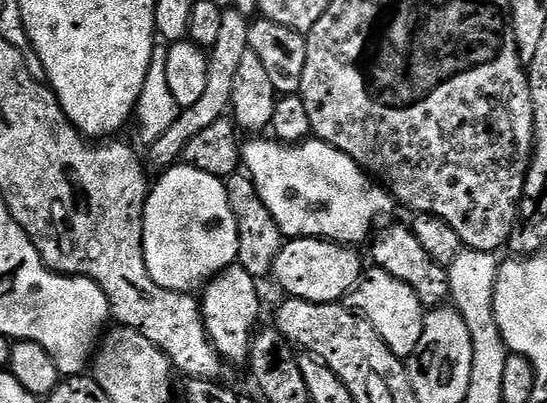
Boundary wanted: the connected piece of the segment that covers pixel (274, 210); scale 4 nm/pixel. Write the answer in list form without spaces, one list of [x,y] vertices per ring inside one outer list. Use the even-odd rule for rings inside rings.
[[[253,138],[253,140],[244,145],[243,148],[243,168],[244,171],[253,180],[253,185],[257,187],[257,193],[261,195],[261,201],[267,206],[267,210],[271,210],[271,218],[275,218],[275,222],[279,226],[282,237],[285,238],[324,238],[333,240],[336,244],[346,246],[361,246],[361,243],[368,238],[369,235],[374,235],[373,227],[377,224],[377,219],[380,216],[389,216],[395,209],[395,201],[389,194],[389,189],[382,186],[378,181],[374,180],[369,173],[363,171],[351,158],[347,158],[347,154],[343,154],[339,150],[332,148],[330,144],[324,144],[322,140],[310,138],[300,144],[287,144],[278,142],[276,139],[268,138],[269,140],[261,140],[265,138]]]

